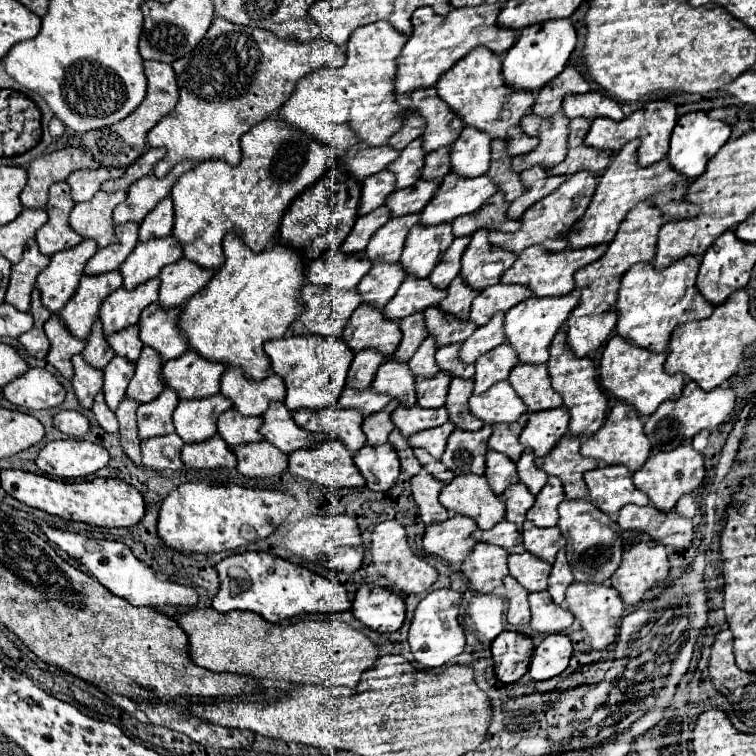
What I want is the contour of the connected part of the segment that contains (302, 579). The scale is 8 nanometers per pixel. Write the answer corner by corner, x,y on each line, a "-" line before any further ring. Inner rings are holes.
244,552
224,558
218,566
220,590
212,600
212,608
218,612
230,610
252,610
264,620
278,624
292,616
314,614
314,612
344,612
350,610
346,588
330,578
318,576
308,568
290,564
268,552

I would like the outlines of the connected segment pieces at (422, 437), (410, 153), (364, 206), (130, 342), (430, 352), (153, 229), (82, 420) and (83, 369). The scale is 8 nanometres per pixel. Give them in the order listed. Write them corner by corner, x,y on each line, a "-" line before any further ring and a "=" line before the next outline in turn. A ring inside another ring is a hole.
446,422
444,426
432,428
432,430
422,430
420,434
412,434
412,438
408,438
410,448
424,448
428,450
436,460
440,460
446,440
452,434
452,422
=
416,138
386,170
396,176
396,190
400,190
412,186
420,178
420,166
424,166
424,150
420,148
420,138
=
382,170
380,174
372,174
368,182
362,182
362,196
358,204
358,214
368,214
370,210
384,204
384,198
394,190
394,178
392,174
386,174
=
128,326
126,330
112,334
112,338
108,338
108,344
116,356
126,358
128,362
136,362
136,358
140,356
140,350
142,350
140,338
136,334
136,326
=
426,338
420,344
420,348
414,352
414,356
408,360
408,366
414,376
432,378
440,372
440,368
434,362
434,352
436,352
436,344
432,342
432,338
=
164,198
140,224
140,242
164,238
172,232
172,226
174,226
174,206
170,198
=
62,410
62,412
54,414
52,422
54,422
54,428
58,428
60,432
64,432
66,436
72,436
72,438
82,438
90,428
88,418
74,410
=
80,354
72,358
72,364
74,364
72,386
74,386
76,398
82,408
92,408
94,396
102,390
102,370
88,366

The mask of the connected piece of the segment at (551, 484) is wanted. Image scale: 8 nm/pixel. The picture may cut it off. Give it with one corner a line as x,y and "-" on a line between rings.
548,476
546,486
540,490
540,494
536,496
534,506
526,512
526,520
534,522
540,528
548,528
548,526
556,526
558,522
558,504
564,500
564,488
562,482
556,476

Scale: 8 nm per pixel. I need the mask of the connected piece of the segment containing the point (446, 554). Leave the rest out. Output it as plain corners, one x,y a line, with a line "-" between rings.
452,516
446,522
432,524
426,528
426,534
422,538
424,550
428,554
440,556
448,562
464,562
468,554
474,548
474,540
470,538
472,530
476,530
476,522
468,516

